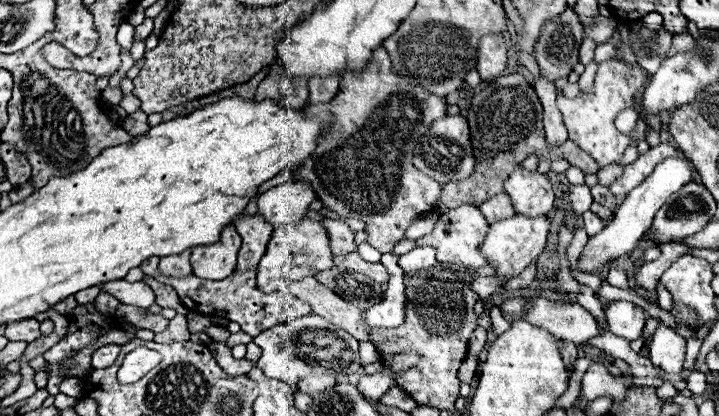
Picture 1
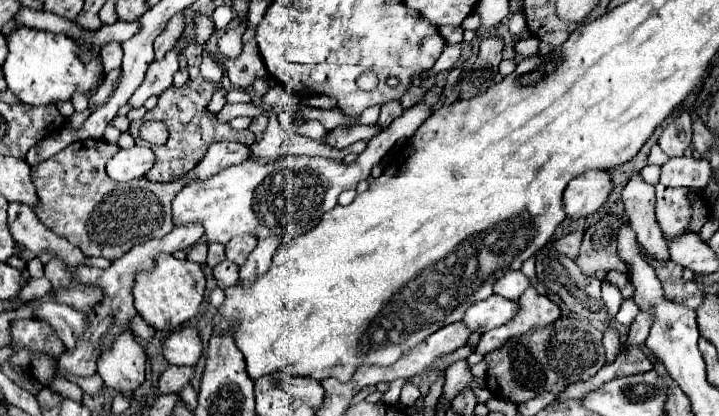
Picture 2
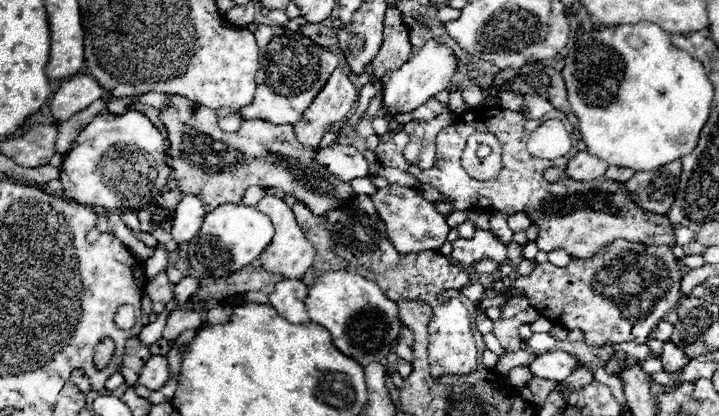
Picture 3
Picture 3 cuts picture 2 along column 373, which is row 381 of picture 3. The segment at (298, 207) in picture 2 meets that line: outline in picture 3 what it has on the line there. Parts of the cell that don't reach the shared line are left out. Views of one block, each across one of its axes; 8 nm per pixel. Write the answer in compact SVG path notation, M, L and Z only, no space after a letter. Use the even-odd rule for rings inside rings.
M152 356L142 368L142 376L138 384L144 384L150 390L158 390L168 382L168 378L170 378L170 370L168 370L166 356Z

